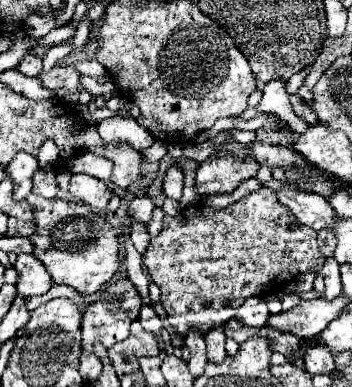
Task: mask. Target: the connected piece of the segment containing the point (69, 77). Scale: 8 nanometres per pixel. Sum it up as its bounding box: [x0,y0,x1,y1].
[41,64,91,104]

